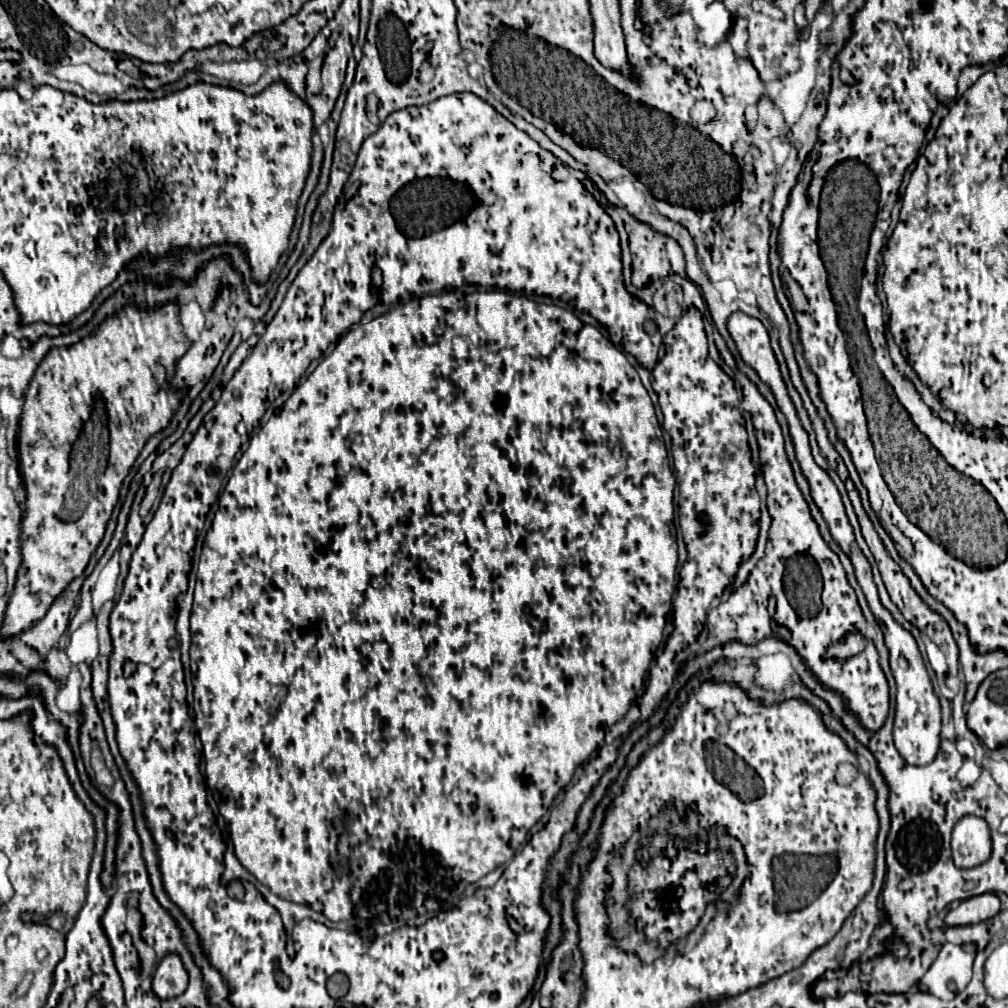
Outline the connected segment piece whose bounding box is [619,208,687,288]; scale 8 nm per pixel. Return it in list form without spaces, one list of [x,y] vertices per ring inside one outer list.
[[[619,208],[619,212],[623,219],[625,230],[629,234],[629,246],[631,246],[631,256],[633,256],[633,264],[631,264],[631,270],[633,270],[631,272],[631,284],[635,288],[643,288],[649,282],[659,280],[659,278],[665,278],[669,274],[679,274],[682,278],[687,277],[683,250],[679,248],[679,244],[671,236],[659,234],[649,224],[639,222],[637,218],[633,218],[624,208]]]

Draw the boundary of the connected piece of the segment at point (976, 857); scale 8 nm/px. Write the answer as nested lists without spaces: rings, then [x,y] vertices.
[[[963,816],[951,836],[953,862],[957,868],[973,868],[991,856],[991,832],[983,818]]]

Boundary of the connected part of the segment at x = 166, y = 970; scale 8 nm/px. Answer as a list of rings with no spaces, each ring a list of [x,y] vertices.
[[[167,954],[161,958],[155,976],[153,976],[153,992],[159,998],[175,998],[187,988],[187,970],[177,954]]]

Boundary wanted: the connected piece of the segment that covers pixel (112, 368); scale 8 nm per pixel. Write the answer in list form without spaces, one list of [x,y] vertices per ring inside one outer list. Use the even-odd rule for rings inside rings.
[[[175,304],[153,312],[127,306],[117,316],[107,318],[95,336],[71,348],[53,348],[35,370],[25,394],[19,440],[19,460],[27,494],[21,536],[23,564],[15,592],[7,604],[3,636],[13,636],[13,632],[21,632],[35,620],[41,620],[67,584],[83,574],[91,554],[103,540],[105,526],[119,500],[121,482],[129,474],[131,462],[135,462],[135,458],[121,460],[121,456],[139,456],[145,442],[163,430],[177,410],[175,392],[167,392],[163,384],[153,380],[151,366],[161,364],[171,368],[177,360],[177,350],[187,350],[187,344],[189,340],[183,336],[179,308]],[[97,396],[103,400],[108,416],[109,464],[99,480],[97,494],[79,520],[63,522],[57,518],[57,508],[63,506],[65,490],[71,486],[69,450],[89,420]],[[113,456],[119,460],[113,460]]]

